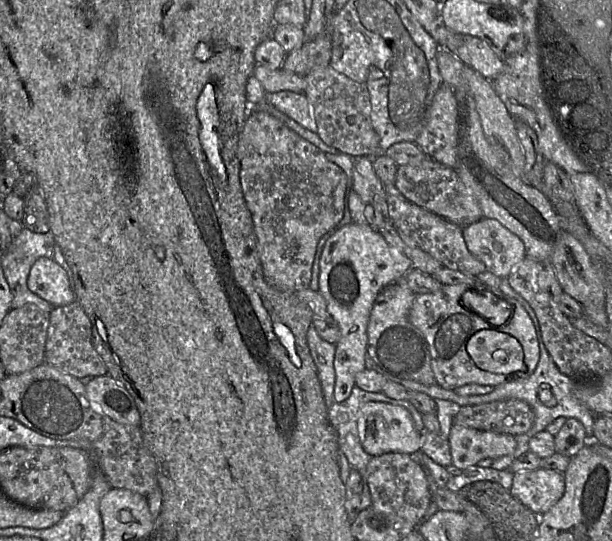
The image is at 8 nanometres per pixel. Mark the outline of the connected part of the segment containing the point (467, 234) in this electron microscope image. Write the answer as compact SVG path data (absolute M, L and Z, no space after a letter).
M482 217L463 227L462 234L470 253L485 264L486 271L497 277L507 278L526 256L523 241L496 219Z

